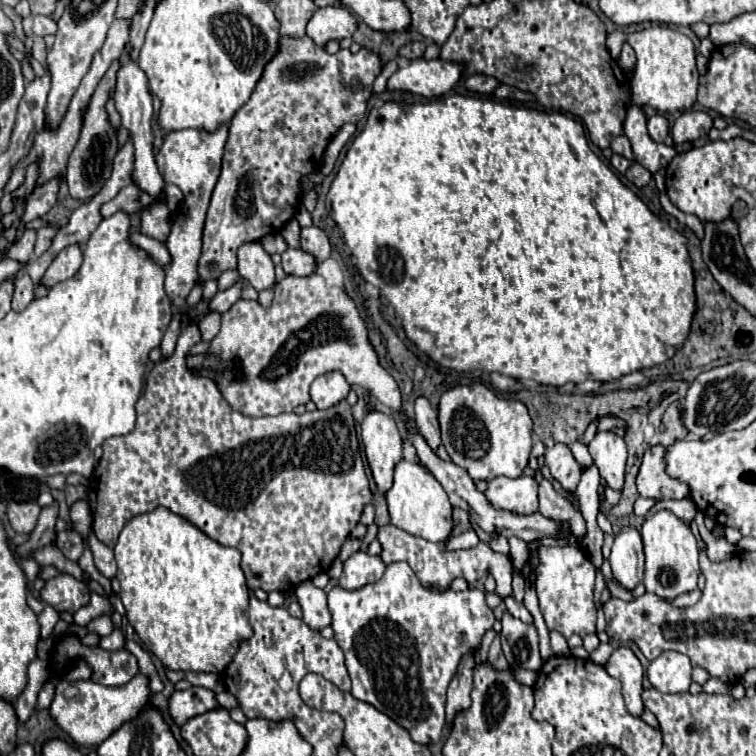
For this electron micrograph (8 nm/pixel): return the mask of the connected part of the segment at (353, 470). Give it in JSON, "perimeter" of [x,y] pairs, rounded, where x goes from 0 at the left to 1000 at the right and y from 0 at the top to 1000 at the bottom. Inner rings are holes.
{"perimeter":[[[253,430],[247,435],[239,438],[231,467],[226,472],[221,472],[218,478],[210,478],[200,496],[192,504],[192,517],[184,525],[179,541],[181,541],[181,560],[179,567],[168,575],[157,575],[157,578],[144,578],[136,586],[136,604],[128,612],[128,620],[120,628],[118,636],[118,671],[123,679],[123,702],[128,708],[131,716],[136,716],[142,724],[152,724],[157,702],[163,700],[163,694],[184,681],[184,679],[194,679],[202,676],[208,668],[218,668],[221,673],[226,673],[229,679],[245,684],[247,689],[253,689],[255,694],[261,694],[269,705],[274,705],[279,713],[290,716],[292,721],[303,721],[311,724],[321,731],[319,739],[319,753],[327,763],[327,776],[335,779],[348,779],[348,782],[382,782],[390,779],[396,771],[417,763],[419,758],[433,758],[440,739],[448,734],[448,726],[454,721],[454,716],[462,710],[462,705],[470,700],[470,694],[475,692],[475,684],[480,679],[480,671],[485,665],[491,665],[491,647],[488,647],[488,634],[483,628],[480,620],[480,610],[478,610],[478,599],[475,599],[475,586],[472,586],[472,575],[470,575],[470,562],[467,562],[467,552],[464,552],[464,538],[462,533],[454,528],[451,533],[446,533],[438,541],[430,544],[403,544],[401,549],[390,549],[390,546],[372,546],[364,552],[327,552],[316,544],[311,544],[292,522],[292,517],[287,515],[282,501],[269,501],[269,499],[258,499],[247,491],[242,472],[250,467],[250,462],[266,451],[266,438],[262,430]]]}

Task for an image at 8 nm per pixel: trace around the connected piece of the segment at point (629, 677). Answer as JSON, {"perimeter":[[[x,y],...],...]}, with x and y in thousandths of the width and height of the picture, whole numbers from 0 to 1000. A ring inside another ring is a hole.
{"perimeter":[[[827,853],[813,856],[813,861],[808,864],[808,869],[806,869],[803,880],[800,880],[800,888],[808,896],[821,901],[827,933],[829,933],[835,946],[845,948],[848,940],[851,940],[851,927],[848,927],[851,882],[848,882],[845,872],[840,869],[840,864]]]}

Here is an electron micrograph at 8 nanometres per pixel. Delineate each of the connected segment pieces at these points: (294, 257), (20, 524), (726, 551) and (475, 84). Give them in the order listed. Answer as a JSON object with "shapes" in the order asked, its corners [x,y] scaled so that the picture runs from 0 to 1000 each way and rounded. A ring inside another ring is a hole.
{"shapes":[[[[382,327],[372,340],[374,340],[374,356],[380,364],[409,366],[419,356],[419,340],[414,335],[406,335],[403,329]]],[[[15,663],[12,671],[9,671],[15,697],[22,705],[41,705],[46,700],[52,676],[54,676],[54,671],[46,663],[30,663],[30,665]]],[[[926,676],[921,680],[919,690],[925,694],[925,705],[930,716],[935,718],[935,734],[940,742],[956,742],[964,739],[972,731],[972,721],[962,718],[962,713],[948,713],[943,710],[931,693],[931,680]]],[[[623,99],[615,104],[615,115],[620,120],[628,120],[628,123],[636,123],[636,126],[647,126],[655,120],[655,115],[660,112],[657,104],[649,104],[644,99]]]]}

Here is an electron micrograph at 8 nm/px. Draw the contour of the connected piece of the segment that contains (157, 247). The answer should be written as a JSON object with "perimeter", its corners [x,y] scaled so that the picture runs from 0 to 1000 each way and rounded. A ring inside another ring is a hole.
{"perimeter":[[[181,306],[181,308],[173,308],[173,319],[179,321],[179,324],[184,324],[187,329],[192,329],[210,351],[224,351],[226,348],[226,337],[224,337],[224,332],[221,332],[221,327],[213,321],[213,319],[208,319],[208,316],[200,316],[200,313],[194,313],[194,311],[189,311],[187,306]]]}

